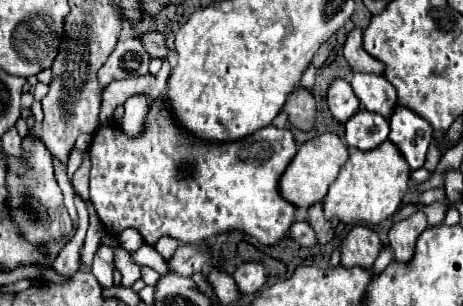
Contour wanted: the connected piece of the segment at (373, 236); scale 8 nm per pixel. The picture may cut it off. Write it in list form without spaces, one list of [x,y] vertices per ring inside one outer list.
[[[357,225],[343,239],[341,265],[343,267],[355,267],[357,265],[363,269],[371,269],[381,247],[383,245],[381,245],[381,241],[373,229]]]

